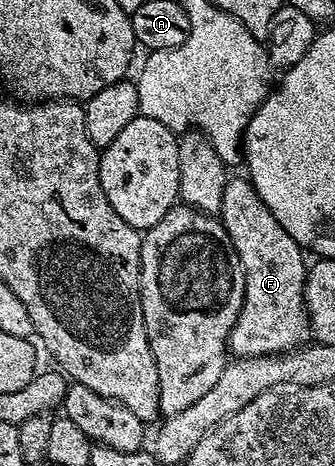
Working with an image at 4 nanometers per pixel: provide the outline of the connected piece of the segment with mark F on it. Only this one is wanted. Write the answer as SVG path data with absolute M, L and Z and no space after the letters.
M248 177L226 181L219 217L231 236L245 281L243 306L229 333L229 350L236 357L250 358L284 354L306 345L311 338L309 313L305 311L306 251L283 232L283 224L271 216L271 208L263 204Z

